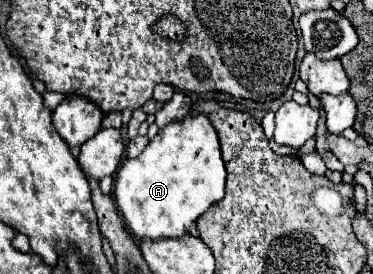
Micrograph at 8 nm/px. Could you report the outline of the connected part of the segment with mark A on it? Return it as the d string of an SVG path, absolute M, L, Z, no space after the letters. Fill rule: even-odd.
M200 113L200 115L186 115L182 121L172 121L170 125L160 129L154 139L150 139L150 143L138 157L126 159L116 173L114 197L134 237L162 239L162 237L186 235L188 229L194 225L194 221L204 211L208 211L212 203L224 197L224 185L226 185L226 169L220 155L218 133L212 121Z

